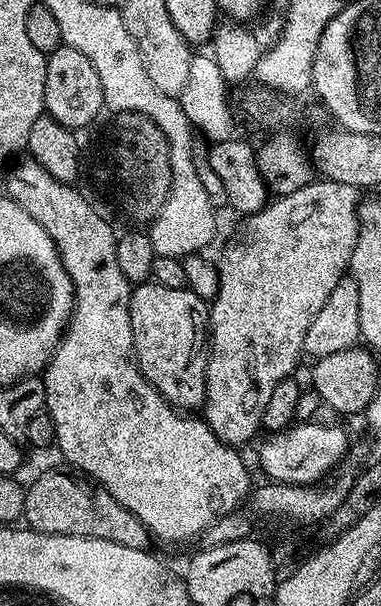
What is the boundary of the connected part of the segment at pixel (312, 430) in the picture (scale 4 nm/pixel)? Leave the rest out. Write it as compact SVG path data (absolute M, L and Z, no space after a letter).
M295 422L285 431L275 431L258 447L258 463L267 480L276 483L317 483L326 478L348 454L346 435L326 423Z

